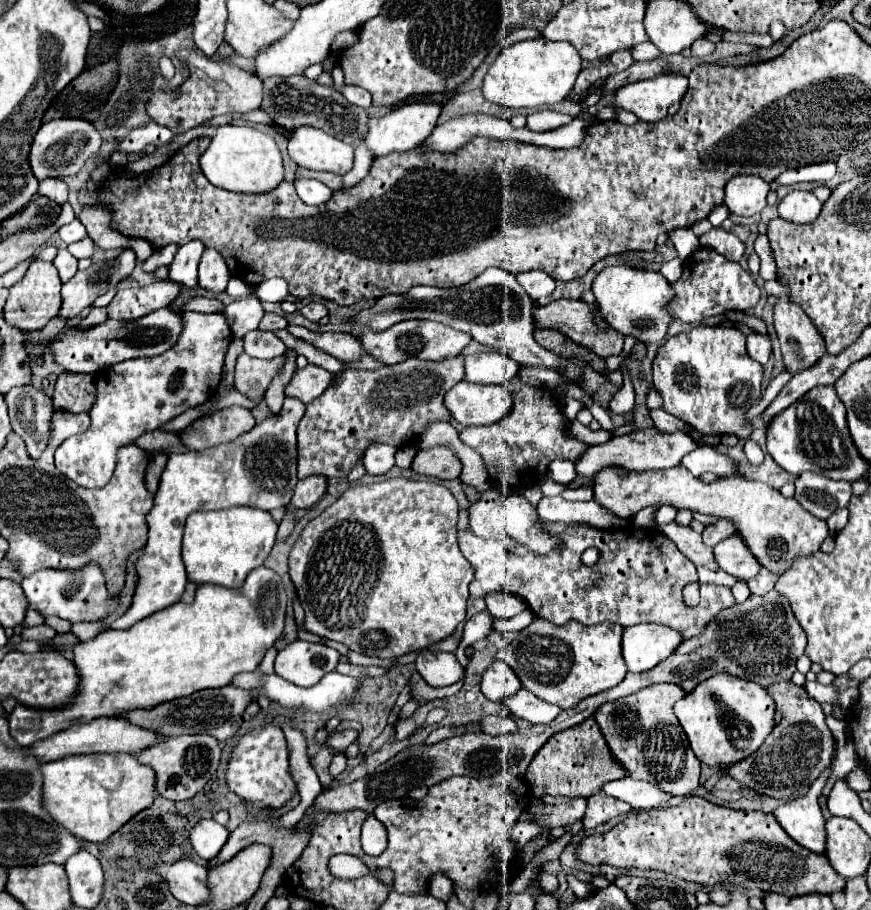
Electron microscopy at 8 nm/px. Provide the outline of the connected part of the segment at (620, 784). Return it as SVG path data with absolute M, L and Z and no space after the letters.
M622 778L622 780L608 782L604 784L602 792L628 802L636 810L660 808L664 802L670 800L670 794L662 792L660 788L654 788L654 784L646 784L634 778Z

